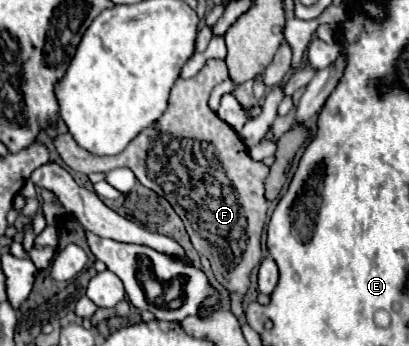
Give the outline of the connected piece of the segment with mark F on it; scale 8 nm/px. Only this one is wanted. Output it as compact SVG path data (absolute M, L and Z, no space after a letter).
M208 60L206 66L194 76L194 78L178 78L174 84L174 90L170 92L170 106L164 112L156 124L144 128L140 136L136 136L124 152L116 156L94 156L86 150L82 150L74 138L66 134L58 134L54 138L54 146L60 154L60 158L76 172L110 172L114 168L128 166L136 178L140 180L142 186L146 188L160 188L158 192L164 194L164 198L172 204L176 214L180 214L186 232L192 240L192 246L196 248L198 254L206 256L210 260L212 272L218 282L228 284L228 298L230 298L230 308L234 314L242 314L242 300L250 288L250 272L260 264L262 260L262 230L266 222L266 212L268 212L268 200L264 196L264 180L270 172L270 168L264 162L254 162L246 150L246 144L240 140L238 132L226 124L210 106L208 98L210 92L214 90L216 84L224 82L228 78L228 68L224 60Z

